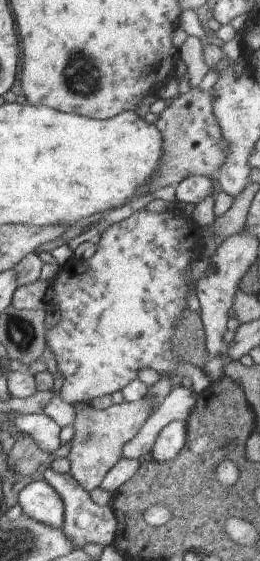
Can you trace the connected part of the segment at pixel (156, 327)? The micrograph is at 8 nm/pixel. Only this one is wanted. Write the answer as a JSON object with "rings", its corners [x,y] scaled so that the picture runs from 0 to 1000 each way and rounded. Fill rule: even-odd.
{"rings":[[[538,371],[496,387],[423,399],[381,419],[381,428],[369,433],[369,444],[354,458],[338,463],[277,462],[273,467],[238,476],[238,483],[200,501],[208,506],[208,538],[219,551],[235,556],[231,569],[212,583],[200,583],[200,586],[173,594],[173,608],[208,631],[219,658],[238,665],[238,690],[223,704],[235,713],[277,720],[292,715],[315,715],[315,711],[369,711],[369,708],[388,704],[423,704],[438,697],[462,697],[496,679],[523,674],[523,661],[538,654],[573,654],[600,661],[615,672],[669,672],[677,668],[731,672],[746,665],[746,652],[738,649],[708,649],[673,631],[658,629],[650,601],[677,576],[681,561],[715,549],[708,531],[708,517],[715,515],[708,476],[773,455],[769,426],[765,405],[738,390],[712,387],[692,376],[654,374],[604,380],[569,378],[554,371]]]}

